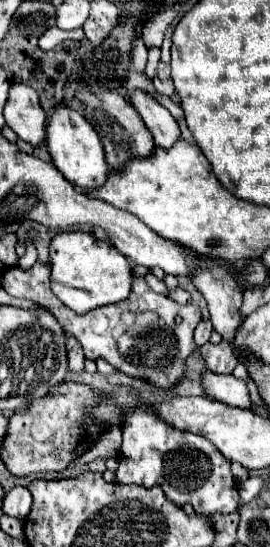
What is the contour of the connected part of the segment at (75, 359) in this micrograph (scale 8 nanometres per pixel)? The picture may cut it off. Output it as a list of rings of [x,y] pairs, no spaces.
[[[66,335],[68,337],[68,363],[70,363],[70,371],[74,373],[82,373],[84,371],[84,353],[82,347],[78,345],[76,337]]]

